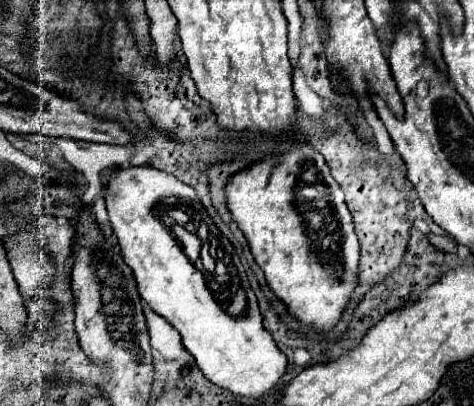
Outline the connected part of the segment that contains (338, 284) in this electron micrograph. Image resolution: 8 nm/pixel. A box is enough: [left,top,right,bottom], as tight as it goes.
[224,142,360,332]

